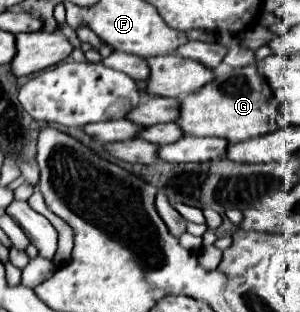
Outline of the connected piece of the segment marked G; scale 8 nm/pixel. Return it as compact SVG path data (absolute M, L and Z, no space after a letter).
M248 65L242 69L232 69L230 73L220 73L216 81L188 95L182 101L178 125L186 131L186 135L224 137L230 143L240 143L276 131L278 111L280 105L276 105L276 97L272 95L268 81L258 73L256 65Z

